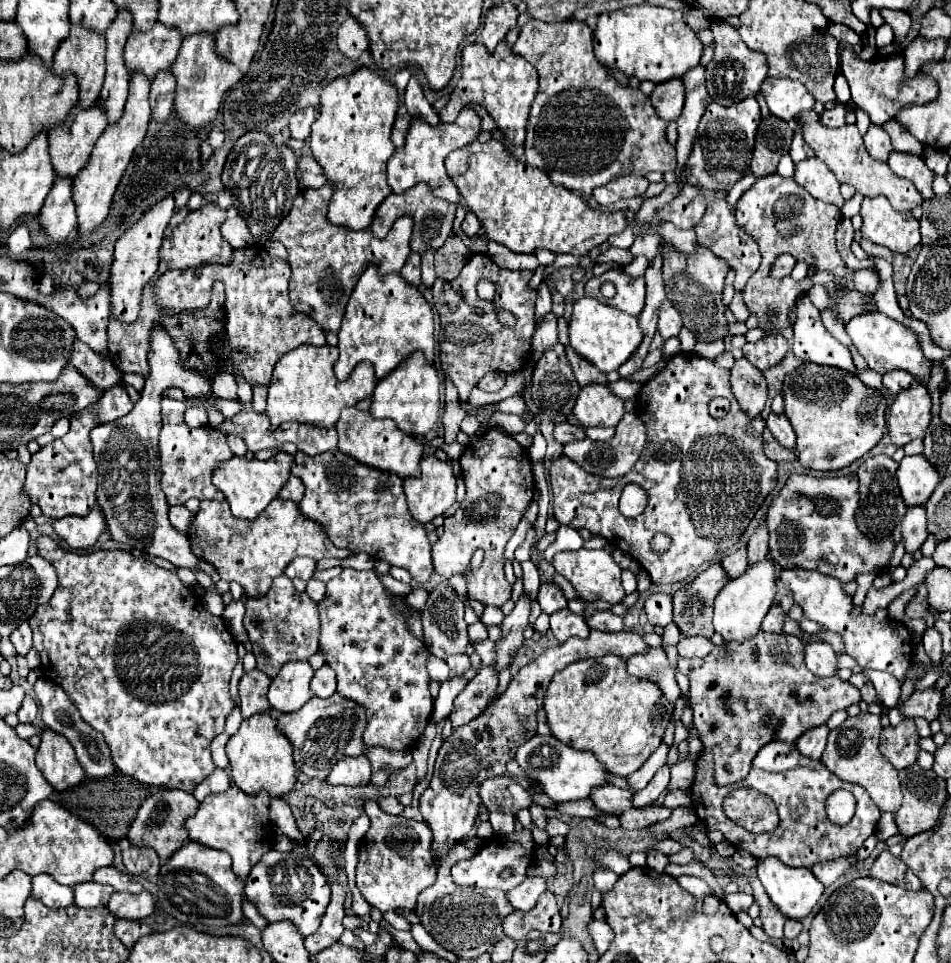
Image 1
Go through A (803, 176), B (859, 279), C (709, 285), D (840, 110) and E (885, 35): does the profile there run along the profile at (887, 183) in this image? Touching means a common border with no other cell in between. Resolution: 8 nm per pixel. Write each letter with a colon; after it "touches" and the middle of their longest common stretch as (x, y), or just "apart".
A: touches (829, 168)
B: apart
C: apart
D: touches (829, 126)
E: apart

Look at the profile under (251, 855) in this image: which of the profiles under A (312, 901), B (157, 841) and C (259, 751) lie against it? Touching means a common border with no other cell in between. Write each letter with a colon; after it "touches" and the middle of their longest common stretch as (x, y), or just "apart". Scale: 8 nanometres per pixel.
A: touches (256, 863)
B: touches (188, 817)
C: touches (249, 794)

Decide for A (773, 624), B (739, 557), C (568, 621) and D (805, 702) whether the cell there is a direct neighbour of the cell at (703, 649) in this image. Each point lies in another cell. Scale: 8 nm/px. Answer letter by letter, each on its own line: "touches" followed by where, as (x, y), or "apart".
A: apart
B: apart
C: apart
D: touches (697, 657)

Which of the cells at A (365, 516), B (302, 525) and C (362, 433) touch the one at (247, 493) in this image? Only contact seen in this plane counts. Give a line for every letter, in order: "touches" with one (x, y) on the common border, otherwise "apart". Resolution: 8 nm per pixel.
A: touches (291, 466)
B: touches (247, 518)
C: apart

